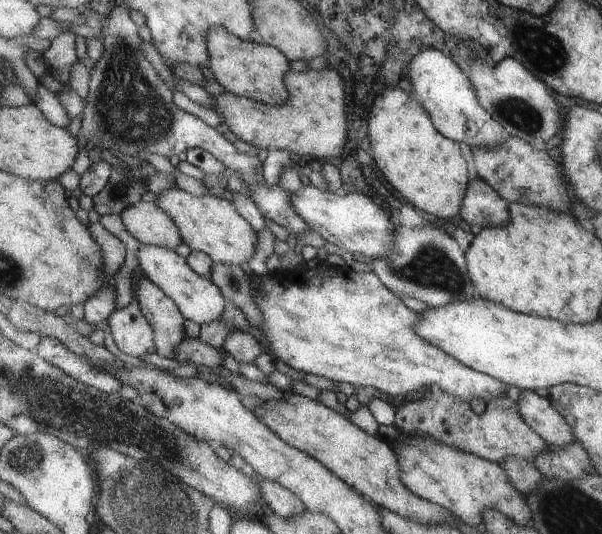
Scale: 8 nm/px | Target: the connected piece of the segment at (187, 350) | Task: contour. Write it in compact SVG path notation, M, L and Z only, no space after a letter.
M199 337L185 338L176 348L176 356L172 359L172 366L185 366L192 364L199 366L216 367L222 365L225 358L225 348L215 348L203 342Z

